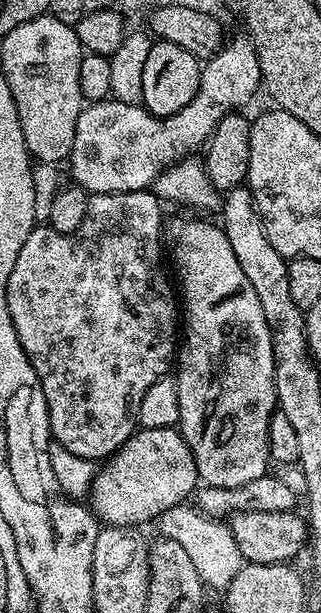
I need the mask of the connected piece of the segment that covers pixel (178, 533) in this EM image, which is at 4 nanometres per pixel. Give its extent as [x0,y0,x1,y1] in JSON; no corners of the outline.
[157,505,244,589]

